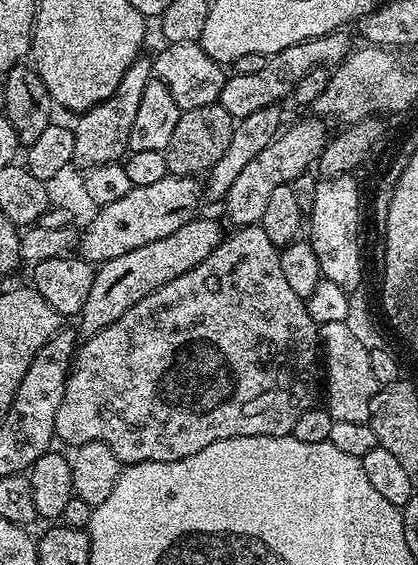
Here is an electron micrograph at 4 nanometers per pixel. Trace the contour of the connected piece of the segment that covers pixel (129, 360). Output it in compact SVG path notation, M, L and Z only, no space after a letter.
M259 223L250 224L248 227L237 227L233 232L233 236L225 235L223 239L221 239L218 247L210 254L210 258L198 262L198 266L194 266L194 270L186 270L186 274L178 274L178 278L166 282L166 286L162 286L158 290L146 294L146 298L142 298L142 302L130 306L130 310L126 310L126 314L122 314L122 318L110 322L110 326L98 330L98 334L87 337L87 339L77 347L72 362L72 370L68 374L68 381L66 382L64 393L62 394L62 406L58 406L58 414L54 418L54 426L56 427L55 439L57 441L65 440L69 446L75 446L77 444L85 444L91 440L97 440L106 446L110 446L110 450L114 450L114 454L120 460L121 465L124 466L129 464L141 464L142 462L166 462L167 460L181 460L187 456L193 456L194 454L198 454L198 450L206 450L206 446L210 446L214 442L225 440L226 438L238 438L239 436L287 436L291 433L294 422L298 422L298 414L306 414L306 410L310 410L314 407L317 403L316 395L319 397L322 392L321 377L319 375L316 377L318 326L310 318L305 297L294 294L294 289L286 283L286 278L282 274L280 248L270 242L270 237L266 234L266 230L262 230Z

